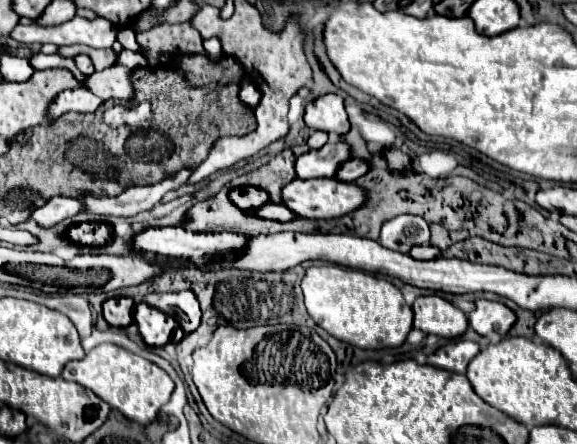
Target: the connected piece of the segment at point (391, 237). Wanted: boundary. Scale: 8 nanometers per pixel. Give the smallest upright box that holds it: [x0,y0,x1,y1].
[379,216,429,252]

